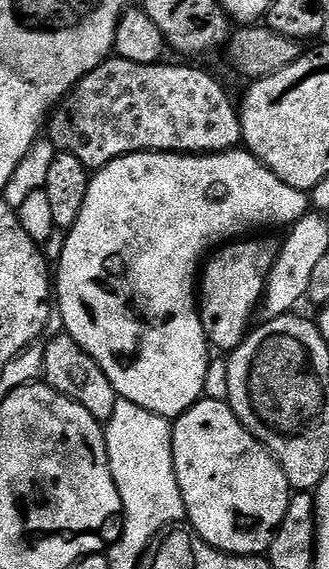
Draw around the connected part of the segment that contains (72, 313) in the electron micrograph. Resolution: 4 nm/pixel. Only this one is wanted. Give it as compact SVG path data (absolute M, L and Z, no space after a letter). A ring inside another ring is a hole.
M240 147L229 149L227 153L131 153L114 159L110 164L95 170L94 176L89 180L86 203L82 203L82 215L78 215L78 223L67 230L65 237L68 238L60 249L60 266L57 269L55 266L54 269L54 297L58 302L58 312L64 320L64 333L74 338L96 360L98 367L106 371L106 379L110 379L117 398L138 403L138 407L159 417L181 417L190 406L204 397L206 371L210 360L210 346L198 308L198 274L202 269L202 262L210 251L233 239L251 234L248 233L251 229L260 229L263 225L291 227L308 212L310 197L305 190L282 183L282 179L271 173L253 153Z

